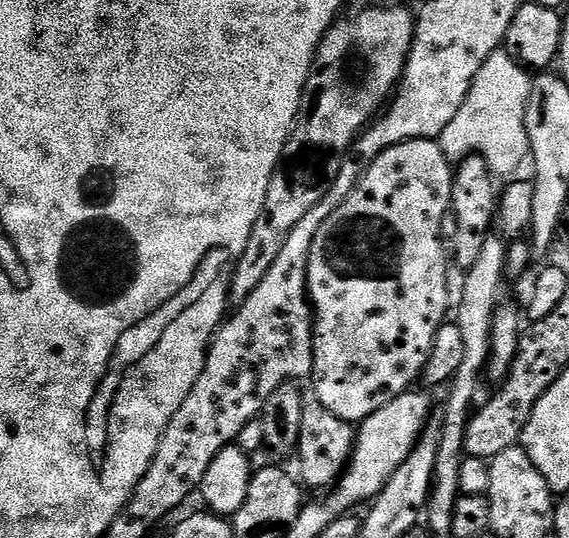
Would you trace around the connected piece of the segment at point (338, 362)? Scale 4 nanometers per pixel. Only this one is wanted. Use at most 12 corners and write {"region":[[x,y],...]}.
{"region":[[438,141],[377,156],[311,249],[319,402],[358,424],[448,321]]}

